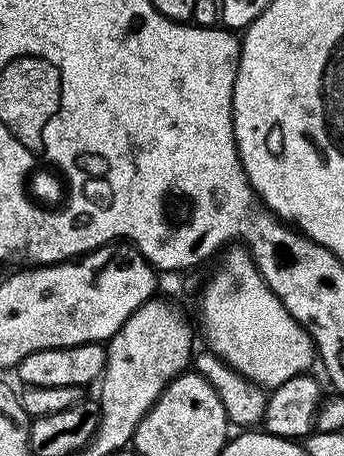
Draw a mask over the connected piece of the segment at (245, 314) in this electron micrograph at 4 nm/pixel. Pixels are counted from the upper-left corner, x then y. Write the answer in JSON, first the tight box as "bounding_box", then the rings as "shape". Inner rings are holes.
{"bounding_box":[198,245,317,389],"shape":[[[235,245],[222,259],[219,272],[206,280],[198,300],[203,335],[211,346],[210,354],[263,389],[308,374],[312,370],[311,362],[316,362],[317,348],[303,326],[283,308],[267,286],[250,254],[242,246]]]}

